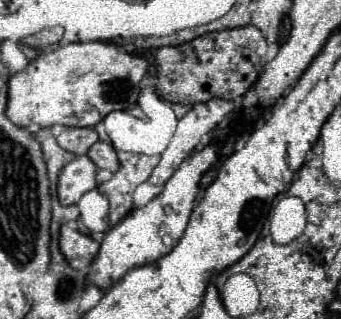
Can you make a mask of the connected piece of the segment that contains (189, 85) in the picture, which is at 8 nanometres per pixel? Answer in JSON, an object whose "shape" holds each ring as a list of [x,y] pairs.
{"shape":[[[237,27],[207,33],[203,37],[193,39],[181,47],[161,47],[155,51],[155,61],[161,67],[159,77],[147,75],[143,79],[143,87],[153,87],[161,99],[179,103],[179,105],[197,105],[207,103],[209,99],[227,99],[241,105],[247,91],[257,83],[259,73],[265,67],[266,60],[273,60],[278,51],[279,44],[268,46],[263,33],[257,27]]]}

